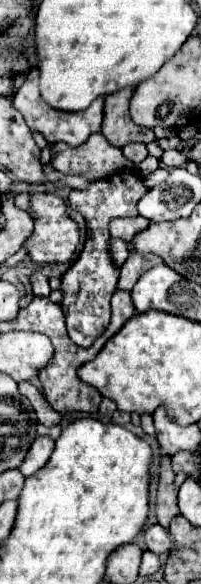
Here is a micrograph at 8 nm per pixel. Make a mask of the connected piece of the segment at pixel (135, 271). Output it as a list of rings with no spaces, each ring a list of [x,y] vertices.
[[[130,253],[130,257],[126,259],[126,263],[120,269],[118,289],[130,291],[142,273],[146,273],[150,267],[160,265],[160,263],[162,263],[162,259],[158,255],[146,255],[146,257],[142,257],[138,253]]]

